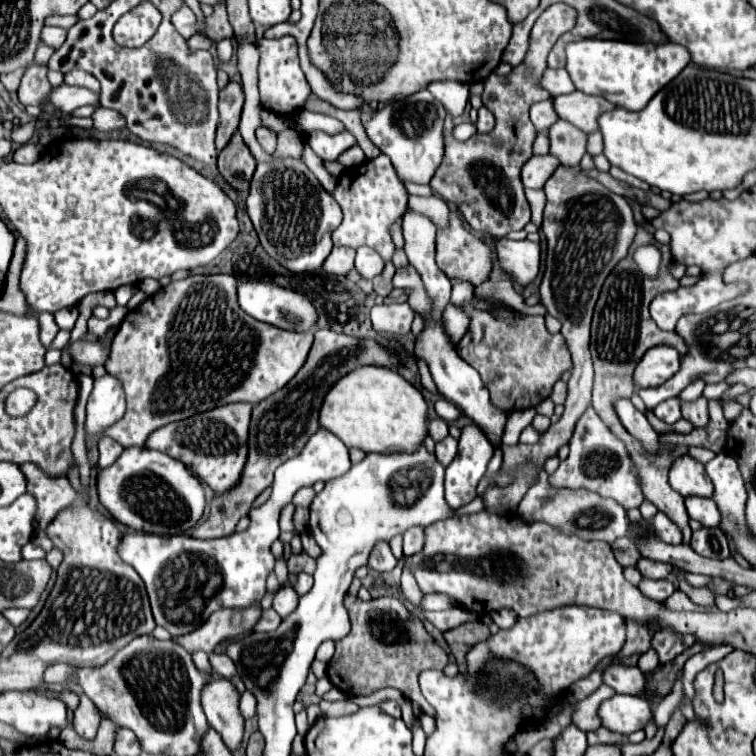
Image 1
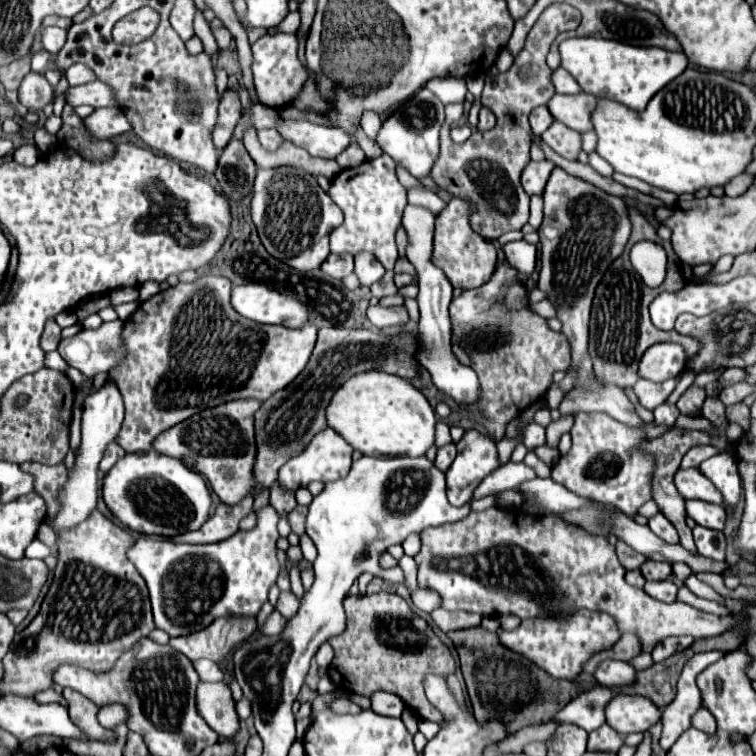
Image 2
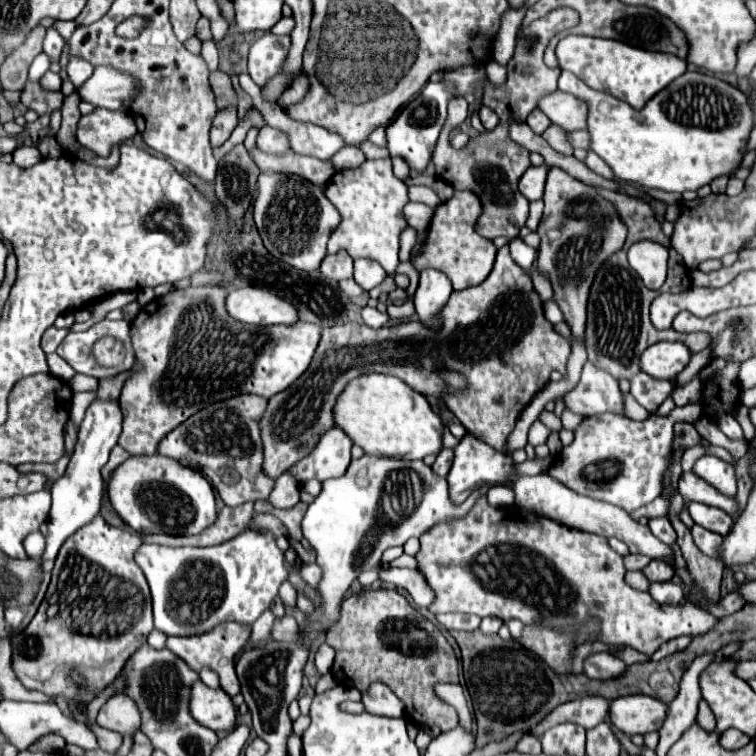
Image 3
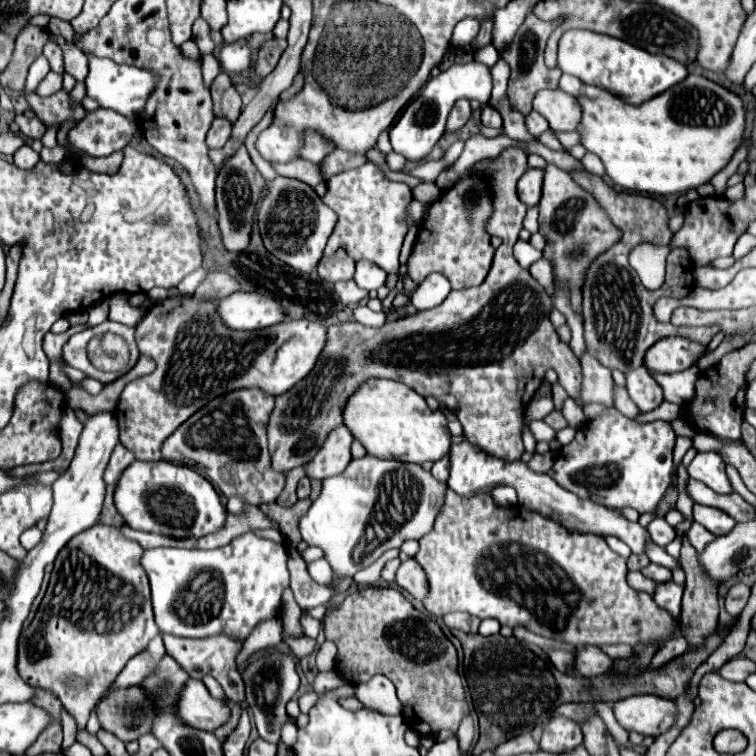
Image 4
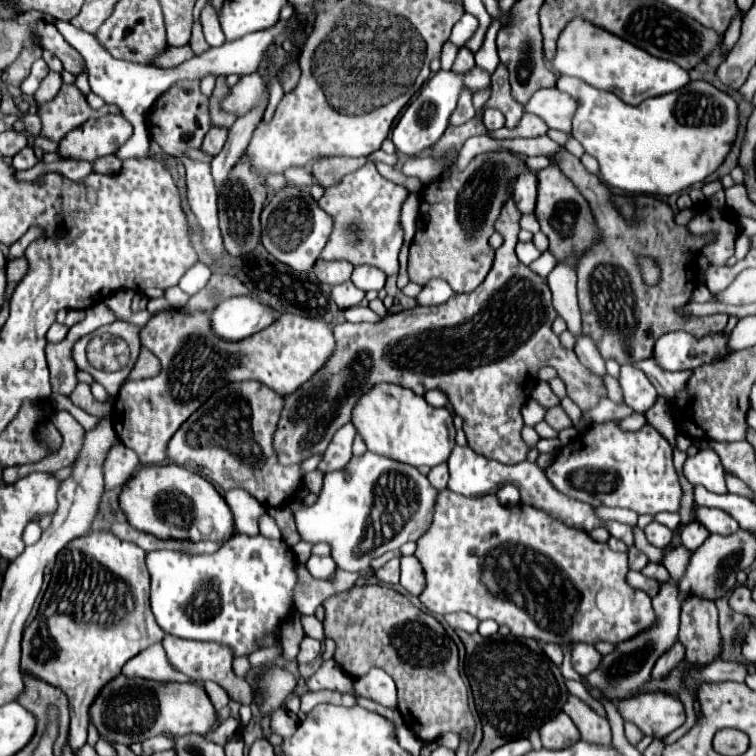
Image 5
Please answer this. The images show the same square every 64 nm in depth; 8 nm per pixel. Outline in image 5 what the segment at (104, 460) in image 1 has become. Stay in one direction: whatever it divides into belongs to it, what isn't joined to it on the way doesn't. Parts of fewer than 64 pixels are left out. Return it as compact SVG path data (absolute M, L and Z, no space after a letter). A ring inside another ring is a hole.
M124 444L114 446L102 468L104 470L104 490L122 488L132 478L138 464L140 464L140 460L134 450L126 448Z

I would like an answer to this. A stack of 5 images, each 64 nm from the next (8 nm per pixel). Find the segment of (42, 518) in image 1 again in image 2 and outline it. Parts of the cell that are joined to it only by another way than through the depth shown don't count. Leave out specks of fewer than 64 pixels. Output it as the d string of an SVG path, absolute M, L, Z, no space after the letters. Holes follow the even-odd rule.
M24 462L20 464L20 468L28 474L32 474L36 478L36 492L40 496L44 496L46 504L48 504L48 514L46 514L46 524L50 524L50 518L54 516L54 512L58 512L58 486L64 484L68 470L64 466L64 462L56 464L56 466L46 466L46 464L36 464L36 462Z

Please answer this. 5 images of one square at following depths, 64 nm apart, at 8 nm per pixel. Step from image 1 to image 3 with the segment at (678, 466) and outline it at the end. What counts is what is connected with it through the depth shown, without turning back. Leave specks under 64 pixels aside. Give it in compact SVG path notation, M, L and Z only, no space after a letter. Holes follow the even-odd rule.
M694 472L682 474L682 478L678 482L678 492L686 502L702 502L702 504L708 504L708 506L716 506L716 508L722 508L724 512L728 512L730 516L736 516L738 512L742 512L736 498L720 494L708 482L698 478Z

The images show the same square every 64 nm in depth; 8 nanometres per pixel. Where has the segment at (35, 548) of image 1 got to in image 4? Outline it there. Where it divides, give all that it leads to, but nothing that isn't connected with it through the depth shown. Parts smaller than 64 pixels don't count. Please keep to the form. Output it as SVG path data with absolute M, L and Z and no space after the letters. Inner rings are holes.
M32 526L32 528L28 528L28 530L22 534L22 546L24 546L26 550L30 550L30 548L34 548L34 546L40 542L40 538L42 538L42 532L40 532L36 526Z

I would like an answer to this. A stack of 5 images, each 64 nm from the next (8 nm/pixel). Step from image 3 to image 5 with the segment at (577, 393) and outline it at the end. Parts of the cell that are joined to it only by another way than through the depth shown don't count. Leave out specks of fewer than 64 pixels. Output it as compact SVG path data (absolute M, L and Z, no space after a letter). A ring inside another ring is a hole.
M580 334L576 336L576 346L574 346L574 352L578 356L578 360L594 374L598 376L604 376L606 374L606 368L604 368L604 358L600 356L598 348L594 342L590 342L588 336Z

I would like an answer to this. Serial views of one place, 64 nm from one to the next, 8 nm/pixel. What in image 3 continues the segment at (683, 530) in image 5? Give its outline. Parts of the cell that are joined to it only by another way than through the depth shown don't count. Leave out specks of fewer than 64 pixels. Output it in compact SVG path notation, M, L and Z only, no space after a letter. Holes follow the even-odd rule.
M698 524L692 526L692 538L694 538L694 544L698 546L698 550L704 552L706 556L714 556L716 548L722 542L722 536L718 536L718 534L714 534L714 532L698 526Z

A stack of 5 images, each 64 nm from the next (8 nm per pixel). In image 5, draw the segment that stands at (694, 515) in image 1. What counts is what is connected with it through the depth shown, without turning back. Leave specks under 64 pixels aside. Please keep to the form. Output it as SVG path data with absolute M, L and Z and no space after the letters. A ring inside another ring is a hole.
M698 506L698 520L714 534L734 534L740 528L732 516L728 516L724 510L714 508Z

